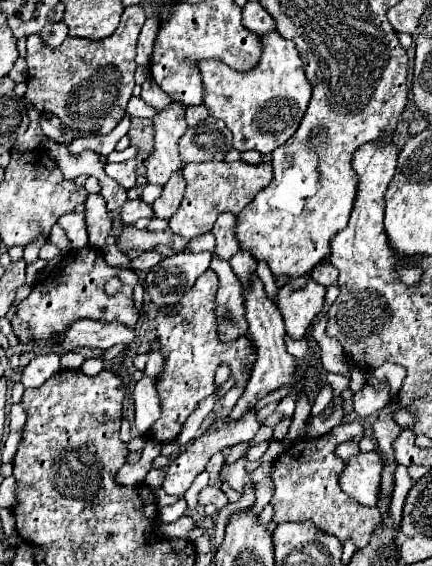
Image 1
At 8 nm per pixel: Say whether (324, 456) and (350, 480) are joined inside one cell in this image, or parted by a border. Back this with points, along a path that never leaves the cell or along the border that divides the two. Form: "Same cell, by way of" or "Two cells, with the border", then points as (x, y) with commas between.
Two cells, with the border (346, 462), (345, 470), (339, 477), (341, 489), (352, 500), (355, 500), (356, 504), (378, 508)

